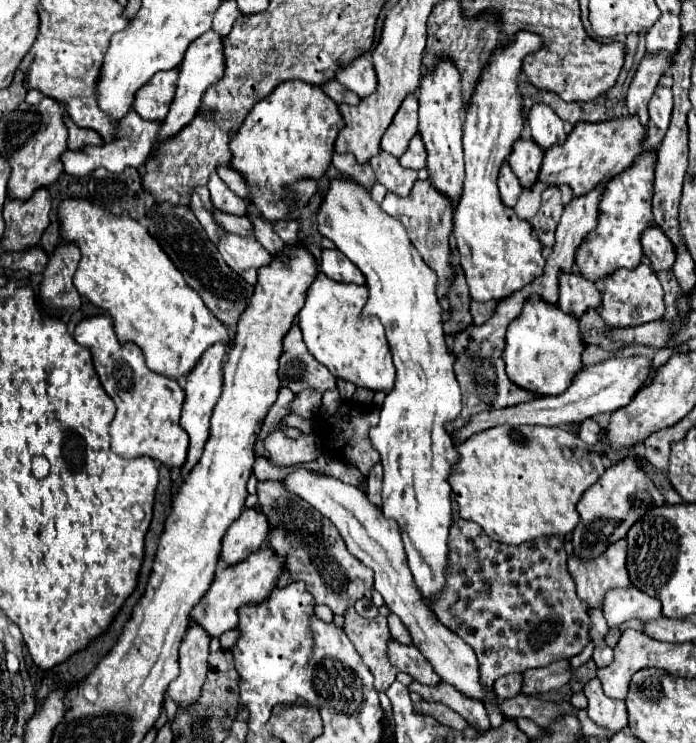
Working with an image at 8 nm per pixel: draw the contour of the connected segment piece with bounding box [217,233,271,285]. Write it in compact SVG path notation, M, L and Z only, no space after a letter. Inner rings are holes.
M225 233L225 237L221 237L217 243L217 249L225 263L249 285L255 285L257 271L271 261L269 251L255 237L237 237L233 233Z

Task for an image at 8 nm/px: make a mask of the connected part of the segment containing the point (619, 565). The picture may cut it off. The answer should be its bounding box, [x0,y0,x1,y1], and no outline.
[569,539,629,609]

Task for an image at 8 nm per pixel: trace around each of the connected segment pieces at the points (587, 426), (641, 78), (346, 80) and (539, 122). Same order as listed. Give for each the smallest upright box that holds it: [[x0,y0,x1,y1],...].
[[579,419,601,445],[625,53,673,127],[335,55,377,97],[527,105,565,151]]

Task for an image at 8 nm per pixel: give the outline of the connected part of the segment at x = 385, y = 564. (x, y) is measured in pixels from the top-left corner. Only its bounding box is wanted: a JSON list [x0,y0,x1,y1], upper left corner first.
[281,469,487,701]

